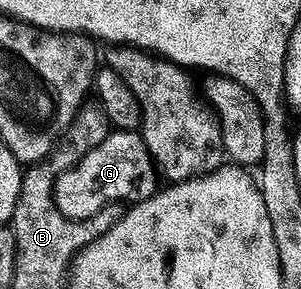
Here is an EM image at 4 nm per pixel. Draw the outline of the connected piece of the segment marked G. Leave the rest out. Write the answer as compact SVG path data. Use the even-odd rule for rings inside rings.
M112 131L88 155L62 173L54 184L54 202L65 217L82 221L96 215L105 205L137 203L156 192L156 170L141 132Z

